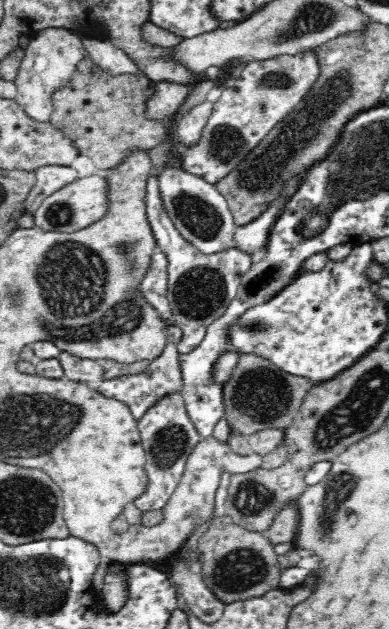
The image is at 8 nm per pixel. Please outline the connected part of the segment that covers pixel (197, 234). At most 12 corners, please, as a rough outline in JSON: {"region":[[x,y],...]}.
{"region":[[182,167],[158,180],[164,207],[204,255],[235,248],[236,224],[215,184]]}

